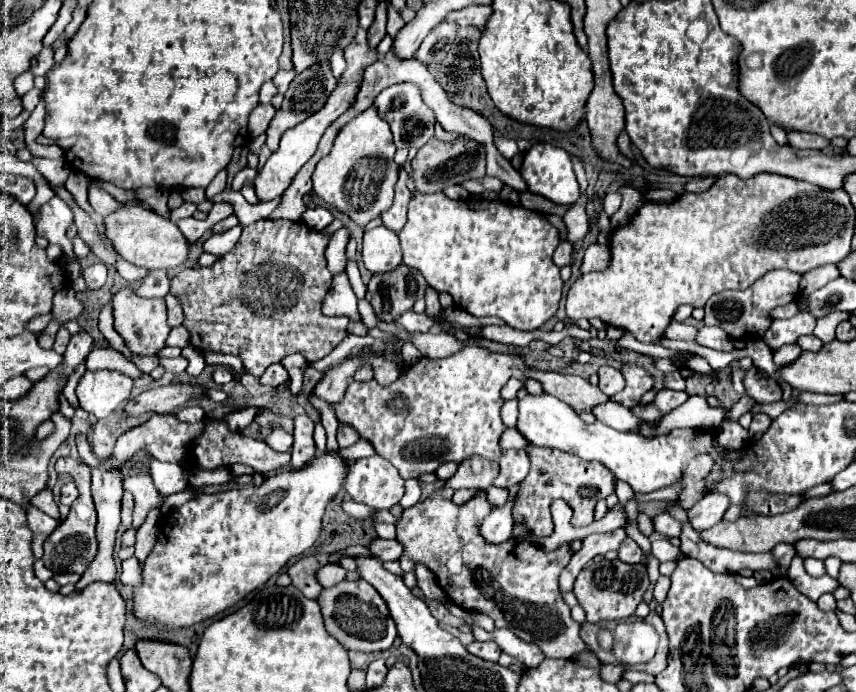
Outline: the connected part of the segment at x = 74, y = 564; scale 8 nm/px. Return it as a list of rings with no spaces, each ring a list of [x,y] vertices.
[[[58,458],[56,472],[68,472],[74,478],[76,486],[78,486],[80,496],[70,506],[68,518],[44,542],[42,562],[44,562],[44,566],[48,570],[52,570],[52,574],[76,572],[80,576],[80,574],[84,574],[84,570],[88,568],[88,564],[94,560],[94,556],[98,552],[98,542],[96,542],[96,510],[94,510],[92,496],[90,496],[90,468],[86,464],[82,464],[80,460],[74,460],[74,458]]]

